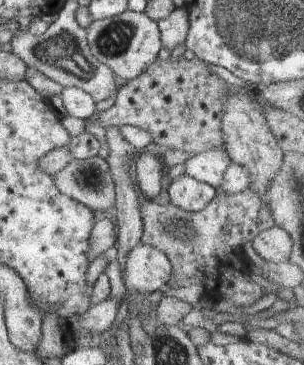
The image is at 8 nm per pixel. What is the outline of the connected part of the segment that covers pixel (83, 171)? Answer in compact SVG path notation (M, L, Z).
M99 155L72 160L56 172L55 183L64 194L64 185L70 185L68 195L93 212L112 214L115 207L115 183L110 166Z

